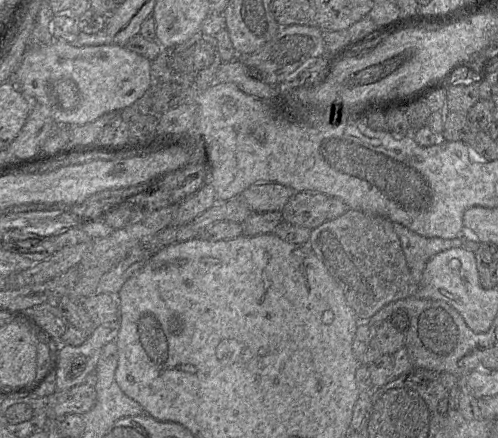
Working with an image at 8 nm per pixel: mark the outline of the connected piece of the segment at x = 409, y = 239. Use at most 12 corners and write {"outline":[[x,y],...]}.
{"outline":[[399,223],[400,239],[410,273],[420,283],[433,256],[463,247],[465,236],[424,237]]}

